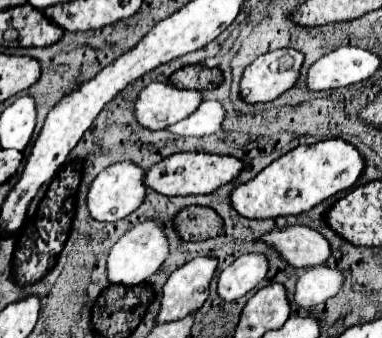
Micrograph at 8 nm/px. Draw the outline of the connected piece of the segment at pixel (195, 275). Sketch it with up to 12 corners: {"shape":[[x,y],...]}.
{"shape":[[194,258],[170,274],[154,322],[174,322],[208,298],[216,260]]}

